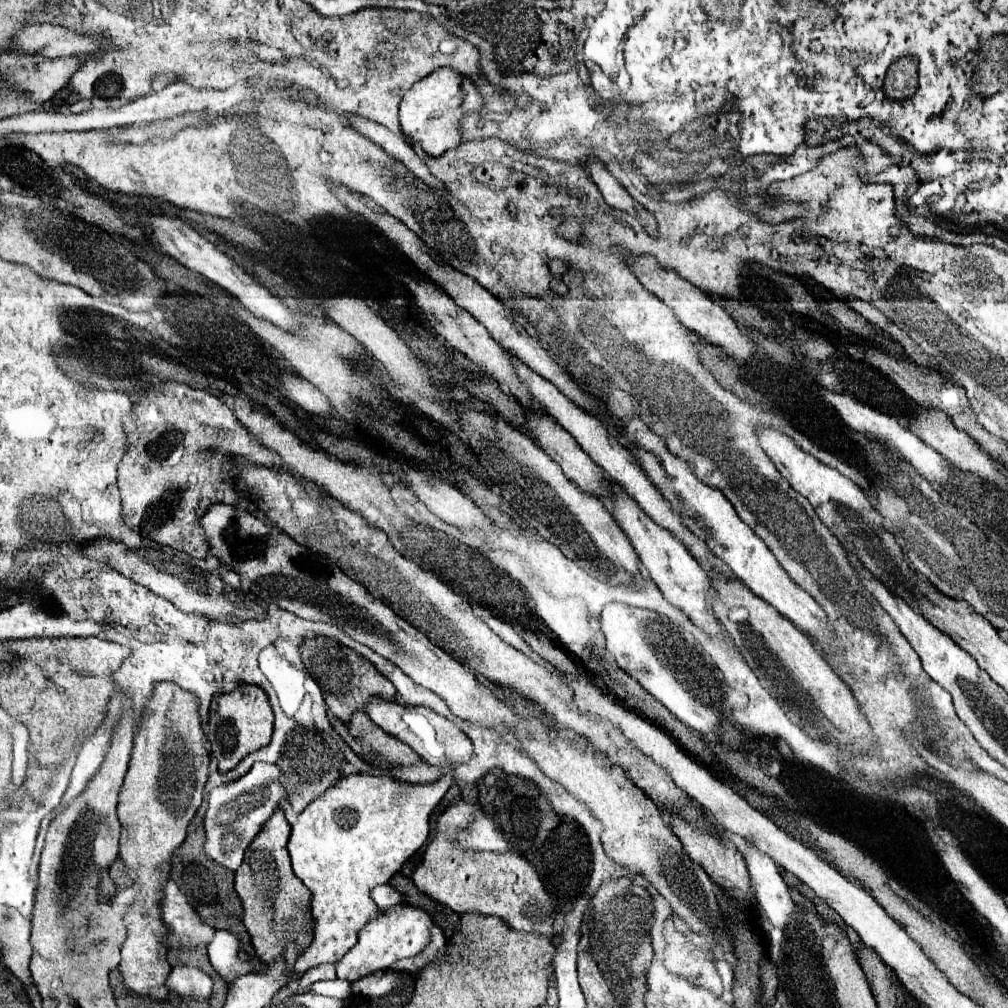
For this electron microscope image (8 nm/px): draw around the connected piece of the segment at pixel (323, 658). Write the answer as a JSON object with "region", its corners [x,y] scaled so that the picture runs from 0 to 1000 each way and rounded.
{"region":[[[325,633],[306,635],[300,643],[300,657],[304,661],[304,667],[313,673],[327,706],[341,718],[347,716],[349,708],[363,706],[369,692],[389,694],[393,690],[393,683],[389,681],[389,677],[385,677],[385,673],[381,673],[365,655],[339,639],[327,637]]]}

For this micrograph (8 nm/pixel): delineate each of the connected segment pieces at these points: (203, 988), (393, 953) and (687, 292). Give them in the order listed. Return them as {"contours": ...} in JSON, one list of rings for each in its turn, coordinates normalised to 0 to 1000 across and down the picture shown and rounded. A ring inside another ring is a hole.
{"contours":[[[[175,958],[171,960],[165,972],[169,984],[181,988],[208,988],[210,986],[210,970],[202,966],[198,960]]],[[[393,897],[385,903],[377,903],[371,913],[367,913],[355,923],[355,935],[351,937],[351,940],[333,954],[333,966],[337,972],[351,974],[373,962],[385,962],[393,952],[413,948],[423,938],[425,933],[427,933],[427,909],[421,903],[409,901],[405,897],[403,899]]],[[[625,254],[623,260],[625,260],[625,266],[629,268],[629,272],[635,276],[637,284],[643,286],[645,290],[649,290],[657,300],[661,300],[671,310],[673,317],[685,329],[692,331],[700,341],[716,345],[718,351],[722,351],[724,355],[730,355],[732,359],[742,359],[746,355],[746,351],[750,351],[748,337],[740,329],[736,329],[732,325],[732,321],[728,319],[728,315],[714,302],[710,302],[710,298],[706,298],[702,292],[698,292],[696,288],[692,288],[690,284],[687,284],[683,278],[675,276],[673,272],[657,268],[647,254],[635,254],[635,256]]]]}

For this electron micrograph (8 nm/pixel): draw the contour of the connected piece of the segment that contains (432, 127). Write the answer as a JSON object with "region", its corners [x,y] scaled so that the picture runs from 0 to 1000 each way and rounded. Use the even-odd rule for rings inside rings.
{"region":[[[437,67],[429,71],[425,77],[413,81],[397,101],[397,127],[401,135],[407,135],[411,143],[415,143],[425,155],[438,155],[442,149],[452,147],[456,143],[454,119],[458,113],[476,109],[478,95],[470,87],[470,83],[458,73]]]}

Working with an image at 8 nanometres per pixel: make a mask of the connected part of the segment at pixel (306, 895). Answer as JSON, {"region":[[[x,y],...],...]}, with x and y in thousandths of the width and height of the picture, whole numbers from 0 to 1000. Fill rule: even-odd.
{"region":[[[274,804],[268,815],[262,817],[262,823],[252,831],[242,847],[240,859],[234,863],[232,881],[242,901],[240,915],[248,927],[248,935],[256,950],[270,958],[276,948],[282,950],[286,968],[294,970],[292,954],[296,948],[310,937],[310,901],[308,901],[308,883],[300,877],[298,871],[290,865],[288,849],[284,843],[288,831],[288,817],[282,813],[282,806]]]}

